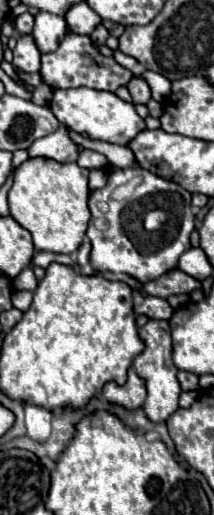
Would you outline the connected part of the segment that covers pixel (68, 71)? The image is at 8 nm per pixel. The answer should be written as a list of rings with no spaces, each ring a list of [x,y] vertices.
[[[67,33],[57,51],[43,55],[43,67],[39,73],[41,73],[43,83],[53,89],[91,87],[91,89],[109,91],[109,93],[115,93],[119,87],[125,87],[129,79],[133,77],[133,73],[125,69],[123,65],[119,65],[113,57],[101,55],[89,37],[75,35],[75,33]]]

